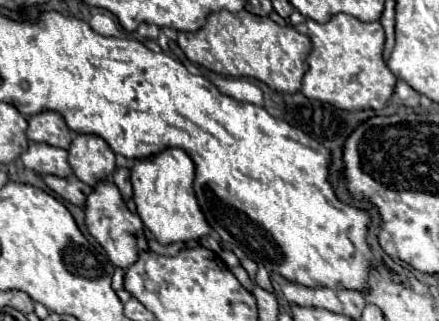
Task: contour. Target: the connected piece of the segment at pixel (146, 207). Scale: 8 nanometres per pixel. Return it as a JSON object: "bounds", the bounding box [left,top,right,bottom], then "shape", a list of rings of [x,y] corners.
{"bounds":[131,148,211,244],"shape":[[[165,148],[163,152],[147,160],[137,160],[131,166],[131,184],[137,214],[159,244],[199,240],[201,236],[211,232],[193,192],[193,178],[195,164],[187,156],[187,152],[179,148]]]}

